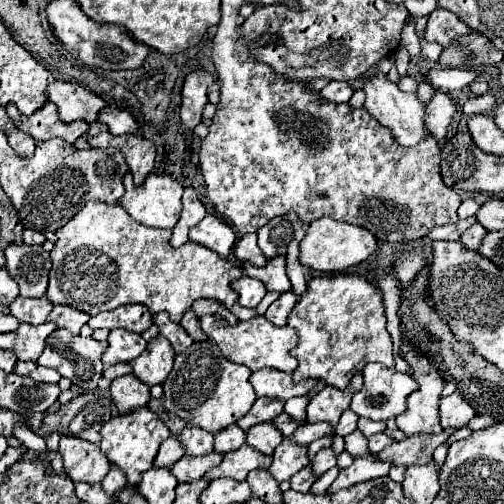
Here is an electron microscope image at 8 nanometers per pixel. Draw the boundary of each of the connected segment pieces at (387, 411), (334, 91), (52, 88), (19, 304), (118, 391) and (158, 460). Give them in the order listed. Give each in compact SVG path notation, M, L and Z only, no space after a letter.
M371 363L363 369L363 377L365 385L351 401L351 409L359 417L387 421L407 411L407 397L417 389L417 383L409 373Z
M331 81L319 91L319 95L331 103L347 103L353 95L353 89L347 81Z
M53 81L47 87L47 97L57 105L59 119L65 123L77 119L93 123L97 113L107 105L107 101L103 101L93 91L87 91L81 85L69 81Z
M17 297L11 305L9 311L13 317L17 317L23 323L33 323L33 325L41 325L47 321L49 313L51 313L53 305L41 297L41 299L33 299L33 297Z
M133 373L123 375L119 379L115 379L109 387L113 403L117 405L119 413L129 413L133 409L141 409L147 407L151 395L149 395L149 385L145 385L139 377L135 377Z
M169 437L167 441L163 441L163 445L159 447L159 453L155 457L155 465L157 467L171 467L175 465L181 457L183 457L183 445L179 445L177 439Z

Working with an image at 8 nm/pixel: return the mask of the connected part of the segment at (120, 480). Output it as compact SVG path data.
M111 465L107 477L103 479L101 485L103 485L103 491L107 495L117 495L119 491L123 491L127 487L127 479L123 477L123 471L119 471L115 465Z

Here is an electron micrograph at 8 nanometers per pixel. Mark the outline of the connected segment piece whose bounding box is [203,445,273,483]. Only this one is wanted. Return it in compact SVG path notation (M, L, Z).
M241 445L237 451L231 451L223 457L221 465L217 465L215 469L209 469L205 473L205 481L213 481L213 479L219 479L219 477L229 477L229 479L235 479L235 481L245 481L247 473L255 469L267 470L273 459L272 456L263 455L259 451L255 451L251 447L251 451L247 453L247 445Z

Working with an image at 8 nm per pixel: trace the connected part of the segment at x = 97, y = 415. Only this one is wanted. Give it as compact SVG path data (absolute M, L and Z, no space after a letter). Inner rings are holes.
M79 395L61 405L55 413L45 413L41 427L35 431L39 437L51 433L71 435L89 443L99 443L101 427L111 419L111 403L99 395Z

